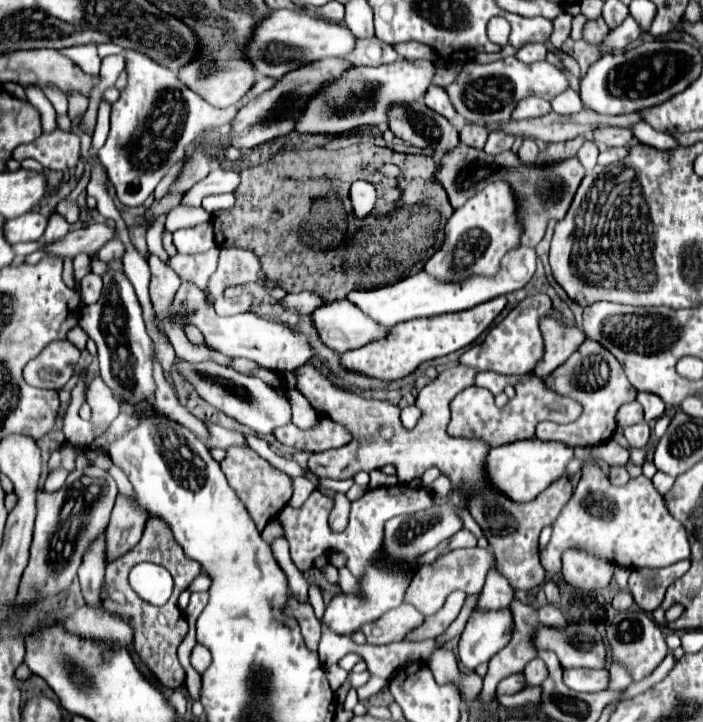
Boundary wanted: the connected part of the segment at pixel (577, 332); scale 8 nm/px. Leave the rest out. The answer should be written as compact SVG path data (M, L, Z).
M544 316L540 320L540 330L544 336L544 356L534 368L534 374L539 377L546 377L554 368L558 368L578 346L584 342L584 334L578 326L564 326L558 324L556 318Z

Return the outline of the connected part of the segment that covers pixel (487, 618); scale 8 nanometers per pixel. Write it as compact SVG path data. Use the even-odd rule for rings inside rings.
M510 608L474 610L460 636L460 662L470 670L474 670L482 662L488 662L498 650L502 650L510 642L512 630L514 618Z

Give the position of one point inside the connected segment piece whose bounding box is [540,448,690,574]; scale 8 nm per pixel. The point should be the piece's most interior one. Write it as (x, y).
(629, 525)

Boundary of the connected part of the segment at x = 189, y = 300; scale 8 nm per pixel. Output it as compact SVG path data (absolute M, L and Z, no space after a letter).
M190 284L180 286L180 290L176 292L176 296L172 300L172 310L174 310L174 322L180 324L182 328L186 328L188 324L196 326L204 336L204 344L210 346L212 350L218 350L226 356L250 358L250 360L254 360L266 368L272 368L276 372L294 370L298 366L302 366L304 362L308 362L314 354L310 344L306 342L306 338L302 334L292 332L284 324L264 320L252 312L236 314L230 318L218 316L214 312L214 306L210 304L206 292L202 292L196 286L190 286Z

